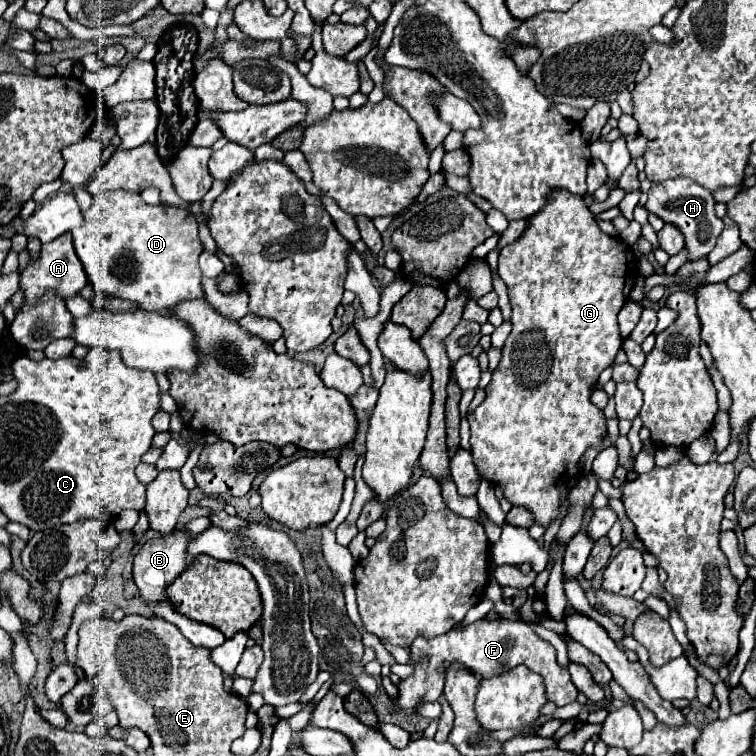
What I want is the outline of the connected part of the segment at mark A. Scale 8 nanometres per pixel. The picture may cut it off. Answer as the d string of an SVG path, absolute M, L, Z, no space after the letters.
M71 233L57 237L53 243L43 243L39 257L29 259L29 265L25 267L25 271L21 271L21 291L23 291L25 305L35 305L37 301L41 301L45 291L51 291L51 289L61 299L75 297L87 283L89 283L89 277L85 273L85 267L79 261L79 257L75 255Z

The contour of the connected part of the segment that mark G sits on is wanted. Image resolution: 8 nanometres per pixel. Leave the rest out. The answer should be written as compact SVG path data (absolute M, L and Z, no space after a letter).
M557 189L557 193L553 193L553 197L549 197L549 205L545 205L545 209L541 209L541 213L535 213L533 217L527 219L527 229L521 233L521 237L515 243L503 247L501 253L499 253L499 267L497 267L497 271L499 271L499 275L505 281L507 291L509 291L509 301L511 301L511 309L513 309L513 317L511 317L513 331L511 331L511 335L507 337L507 341L505 341L505 345L501 349L499 367L493 371L491 383L485 389L487 391L487 399L473 413L469 413L469 425L471 425L471 441L469 443L471 443L473 463L475 463L477 471L479 471L479 475L483 479L489 479L493 485L501 487L505 499L511 505L525 507L527 511L531 511L535 523L545 527L545 529L557 519L561 503L565 501L567 493L575 487L575 483L581 479L581 467L579 467L581 457L585 455L585 451L589 447L601 445L605 435L607 435L607 419L605 419L603 411L591 403L589 397L591 397L591 393L593 393L593 389L597 385L599 373L603 369L607 369L615 361L615 355L617 355L617 351L623 345L623 339L621 339L619 327L617 327L617 313L619 313L621 305L627 301L629 291L633 287L633 283L629 279L635 273L633 271L635 267L637 267L637 259L633 255L633 249L627 243L623 243L621 239L605 235L597 227L595 215L585 205L585 199L577 197L573 193L565 193L565 189Z

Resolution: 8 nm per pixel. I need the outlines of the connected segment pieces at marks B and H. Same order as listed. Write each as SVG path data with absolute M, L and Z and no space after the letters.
M175 529L173 533L149 539L145 545L139 547L135 555L135 565L133 565L133 579L139 587L141 597L147 603L167 599L165 595L167 585L185 571L185 545L189 545L189 541L191 541L191 535L187 535L183 529Z
M679 177L679 179L669 179L663 183L653 183L647 195L649 195L647 211L659 215L663 221L673 223L675 227L681 229L681 233L685 235L685 249L689 251L691 261L707 257L711 253L715 239L723 229L723 221L715 215L715 209L713 209L715 199L711 197L707 189L703 189L691 179Z

